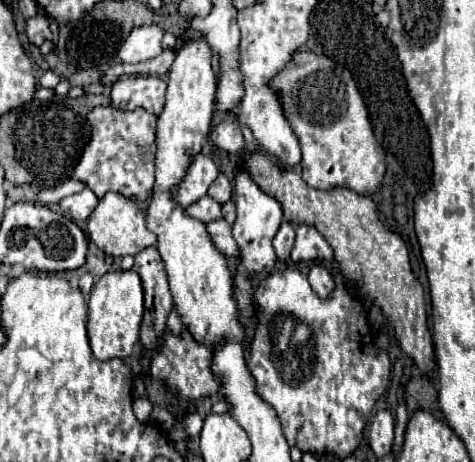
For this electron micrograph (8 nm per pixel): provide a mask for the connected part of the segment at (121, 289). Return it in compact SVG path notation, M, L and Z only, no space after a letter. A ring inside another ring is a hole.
M135 271L105 273L93 287L89 299L87 333L95 359L109 361L113 357L125 359L133 353L139 341L139 327L143 321L143 287Z

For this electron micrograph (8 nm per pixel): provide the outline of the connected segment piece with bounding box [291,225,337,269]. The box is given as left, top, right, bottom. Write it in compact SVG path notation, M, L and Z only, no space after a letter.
M311 225L297 227L297 239L291 251L291 259L293 261L329 261L331 267L337 269L331 247L327 245L325 237Z

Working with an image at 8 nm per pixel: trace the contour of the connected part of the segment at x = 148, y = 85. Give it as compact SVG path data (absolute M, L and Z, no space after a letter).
M123 77L111 87L111 103L123 111L145 109L159 115L165 103L167 83L161 77Z

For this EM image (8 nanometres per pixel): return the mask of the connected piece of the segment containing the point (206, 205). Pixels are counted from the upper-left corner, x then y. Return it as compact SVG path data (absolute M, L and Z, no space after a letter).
M209 195L199 199L199 203L193 203L191 207L187 207L187 215L203 221L203 223L209 223L209 221L215 221L215 219L221 219L221 203L217 203L215 199L211 199Z

